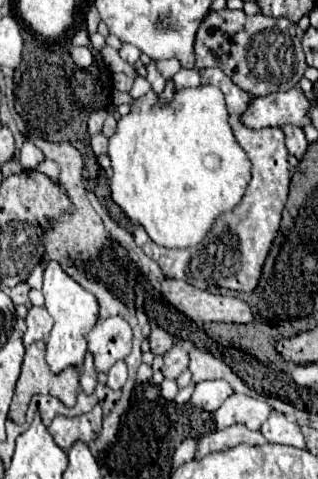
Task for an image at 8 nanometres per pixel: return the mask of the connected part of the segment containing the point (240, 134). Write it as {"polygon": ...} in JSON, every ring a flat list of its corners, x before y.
{"polygon":[[201,69,199,73,201,73,201,83,215,85,223,91,227,109,229,109,229,119,233,125,233,133,253,163,253,169,251,169,253,179,239,207,235,207,235,211,227,215,221,215,215,227,207,233,207,237,195,247,189,247,189,249,159,247,147,237,143,227,137,227,133,235,135,235,135,243,143,249,143,253,159,263,165,277,181,279,197,289,207,289,215,285,215,287,227,287,227,289,251,293,257,287,263,263,277,237,279,223,281,223,281,211,287,201,291,173,289,173,289,163,287,163,285,135,279,127,273,127,273,129,267,127,259,131,251,131,243,127,239,123,239,115,245,111,251,97,243,89,239,89,221,69]]}

